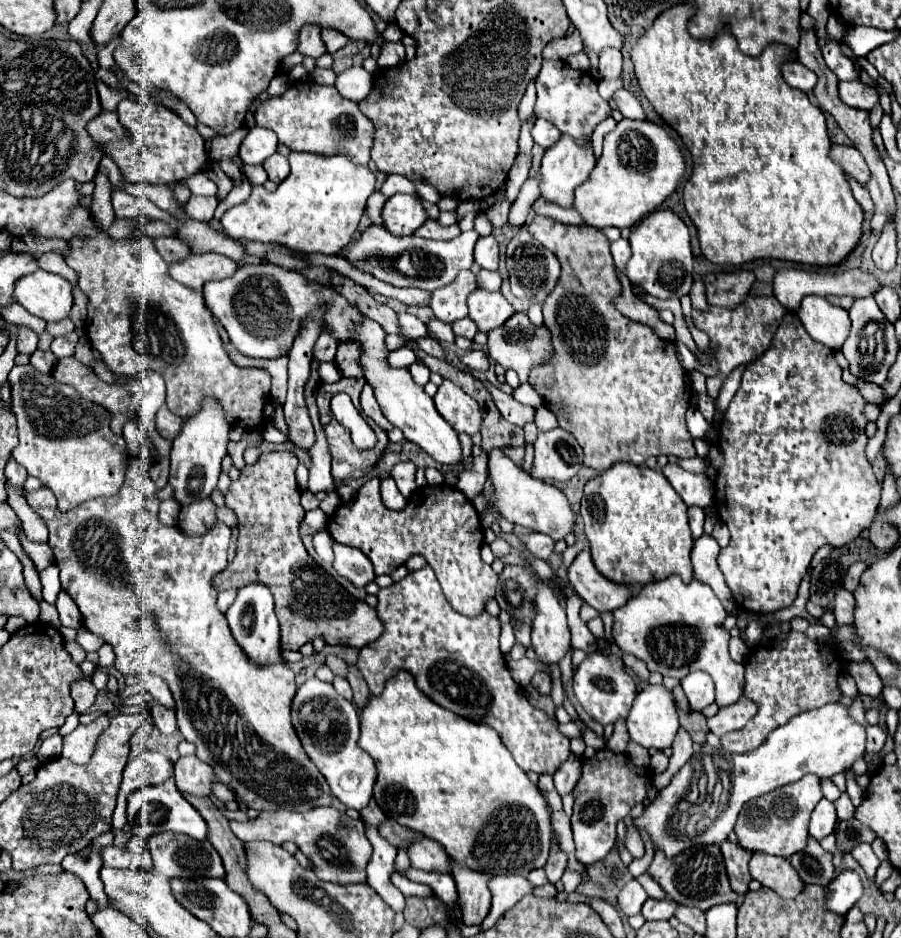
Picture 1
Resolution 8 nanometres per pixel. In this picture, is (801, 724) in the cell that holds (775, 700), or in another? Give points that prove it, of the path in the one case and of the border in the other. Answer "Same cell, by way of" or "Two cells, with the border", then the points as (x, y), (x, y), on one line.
Two cells, with the border (721, 748), (727, 752), (756, 750), (756, 747), (764, 743), (772, 731), (785, 725), (792, 717), (804, 711), (823, 707), (828, 703), (838, 702)

